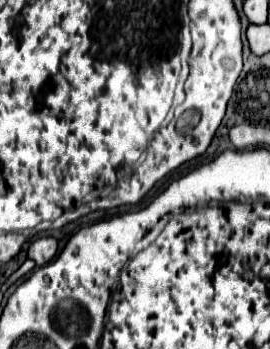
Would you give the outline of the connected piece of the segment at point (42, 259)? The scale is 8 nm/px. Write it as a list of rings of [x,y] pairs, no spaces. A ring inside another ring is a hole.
[[[43,236],[37,238],[31,246],[29,246],[29,258],[35,260],[37,266],[43,266],[47,262],[51,262],[57,254],[57,240],[51,236]]]

